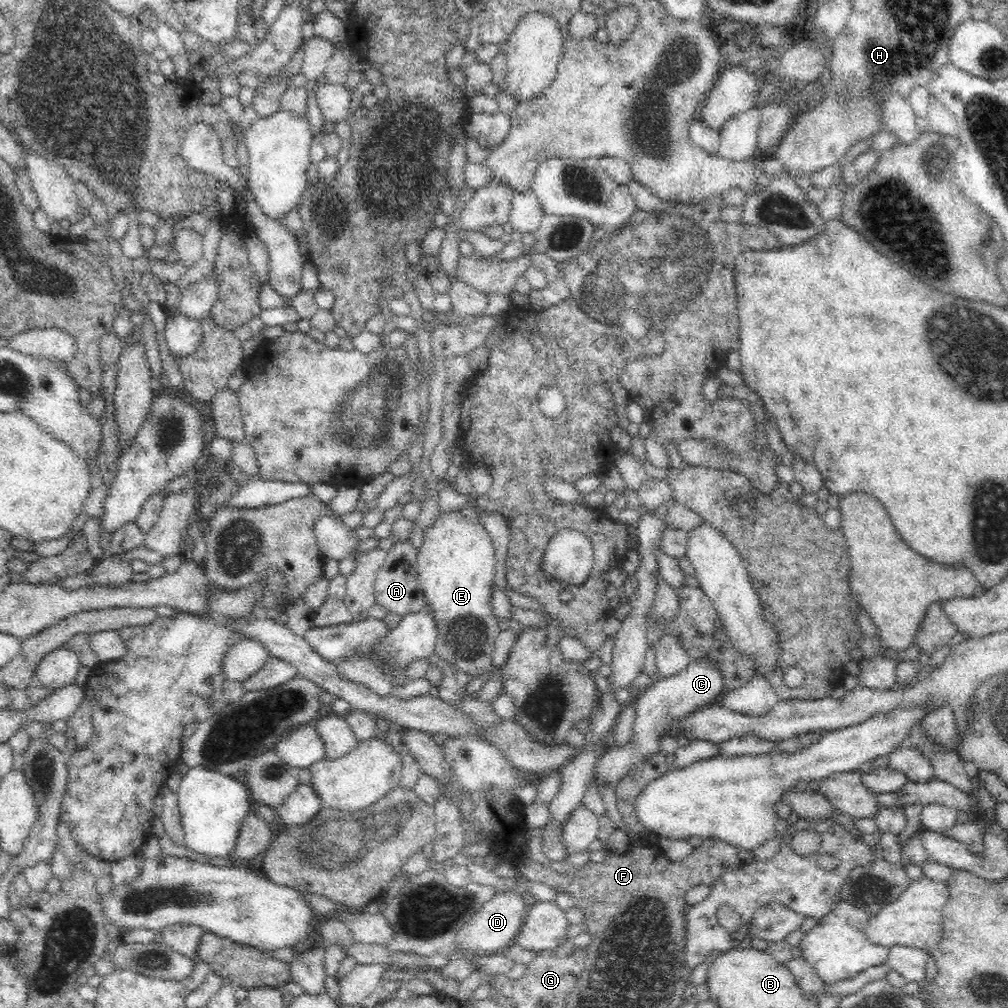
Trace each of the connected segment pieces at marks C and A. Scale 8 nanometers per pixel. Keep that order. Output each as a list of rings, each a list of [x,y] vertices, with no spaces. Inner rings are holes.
[[[702,658],[691,661],[688,667],[671,678],[657,678],[648,688],[635,697],[636,716],[633,722],[633,733],[630,742],[620,749],[615,744],[609,745],[608,750],[597,759],[593,774],[598,780],[617,784],[627,772],[634,768],[644,756],[654,754],[660,746],[659,740],[663,737],[664,726],[672,718],[682,718],[686,714],[696,712],[698,709],[720,703],[722,696],[728,692],[725,686],[722,669],[712,659]]]
[[[398,542],[384,562],[384,568],[378,572],[375,586],[375,604],[384,611],[404,618],[410,613],[419,613],[425,606],[425,599],[417,578],[417,551],[406,542]]]

